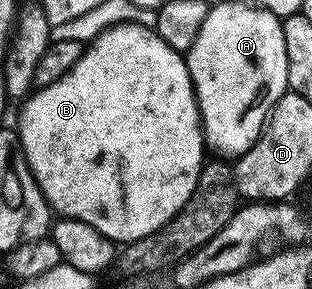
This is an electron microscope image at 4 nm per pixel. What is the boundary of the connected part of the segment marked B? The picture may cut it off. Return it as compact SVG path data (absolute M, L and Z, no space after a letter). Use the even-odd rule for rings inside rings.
M120 23L106 28L86 48L80 63L72 72L64 76L59 83L51 84L46 89L37 89L24 102L23 108L25 110L21 113L21 125L19 124L19 144L50 210L61 217L74 217L77 221L95 227L95 231L99 231L114 243L138 241L151 235L156 229L162 229L185 206L197 189L201 166L207 160L207 142L201 128L201 113L197 110L197 95L193 91L193 81L189 78L186 58L176 49L163 43L152 28L134 23Z

